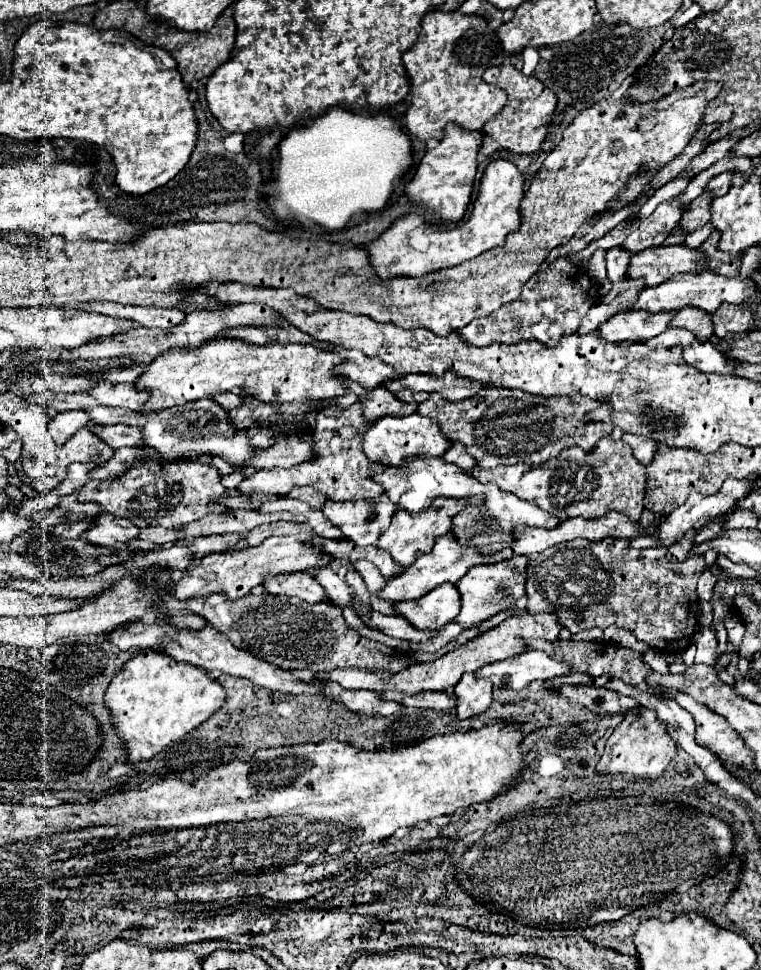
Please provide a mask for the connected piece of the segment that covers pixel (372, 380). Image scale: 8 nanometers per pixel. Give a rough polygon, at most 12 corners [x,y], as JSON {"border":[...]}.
{"border":[[342,347],[338,373],[376,389],[402,377],[388,363]]}

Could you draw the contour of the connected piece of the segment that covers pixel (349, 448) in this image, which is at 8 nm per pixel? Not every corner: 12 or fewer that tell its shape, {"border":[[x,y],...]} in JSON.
{"border":[[362,405],[318,415],[316,459],[256,471],[244,495],[310,485],[328,499],[378,499],[384,467],[362,459]]}

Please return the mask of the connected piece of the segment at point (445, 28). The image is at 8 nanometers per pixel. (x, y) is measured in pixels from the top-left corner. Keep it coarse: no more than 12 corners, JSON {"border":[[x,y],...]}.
{"border":[[430,11],[404,53],[406,127],[480,131],[508,101],[504,63],[480,15]]}

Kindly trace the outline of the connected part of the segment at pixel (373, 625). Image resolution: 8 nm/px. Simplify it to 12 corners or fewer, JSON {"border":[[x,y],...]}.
{"border":[[370,609],[366,627],[412,643],[428,641],[434,631],[414,631],[394,615]]}

